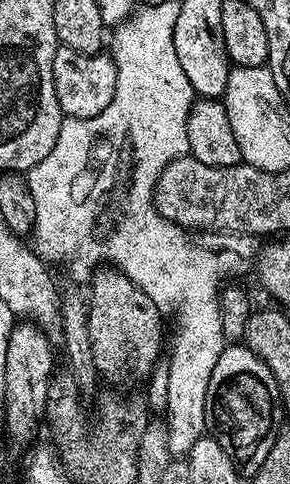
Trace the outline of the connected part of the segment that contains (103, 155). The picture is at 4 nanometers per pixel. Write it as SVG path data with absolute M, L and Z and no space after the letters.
M126 23L116 26L111 33L111 45L113 41L111 56L117 68L115 95L111 99L111 107L107 107L107 111L103 111L91 119L65 117L59 127L59 139L55 139L55 147L51 147L51 155L47 155L47 159L43 159L43 163L39 163L34 169L29 170L27 174L31 194L35 197L35 219L37 220L31 237L32 240L37 240L37 245L35 244L37 256L46 262L54 263L53 261L61 261L64 259L65 253L69 253L70 271L77 277L86 276L85 278L88 278L98 267L108 263L112 268L118 269L127 279L131 279L131 283L138 285L147 295L147 299L151 299L162 314L169 315L171 313L175 315L177 329L175 331L171 359L168 358L167 361L169 369L165 422L168 427L168 449L170 456L183 457L189 453L191 447L206 432L208 426L207 386L212 372L215 371L216 364L219 363L219 356L222 355L227 344L223 335L223 323L220 320L222 315L220 297L222 283L241 279L237 277L241 277L248 272L250 274L257 258L260 256L263 243L256 234L228 233L225 230L186 230L181 225L176 225L173 221L167 220L163 215L159 215L157 204L153 201L153 193L157 189L157 181L161 177L161 172L173 161L186 156L187 153L185 124L189 118L189 110L191 108L191 90L187 83L187 74L183 72L183 67L179 67L179 55L175 55L175 43L172 36L156 37L151 26L133 24Z

